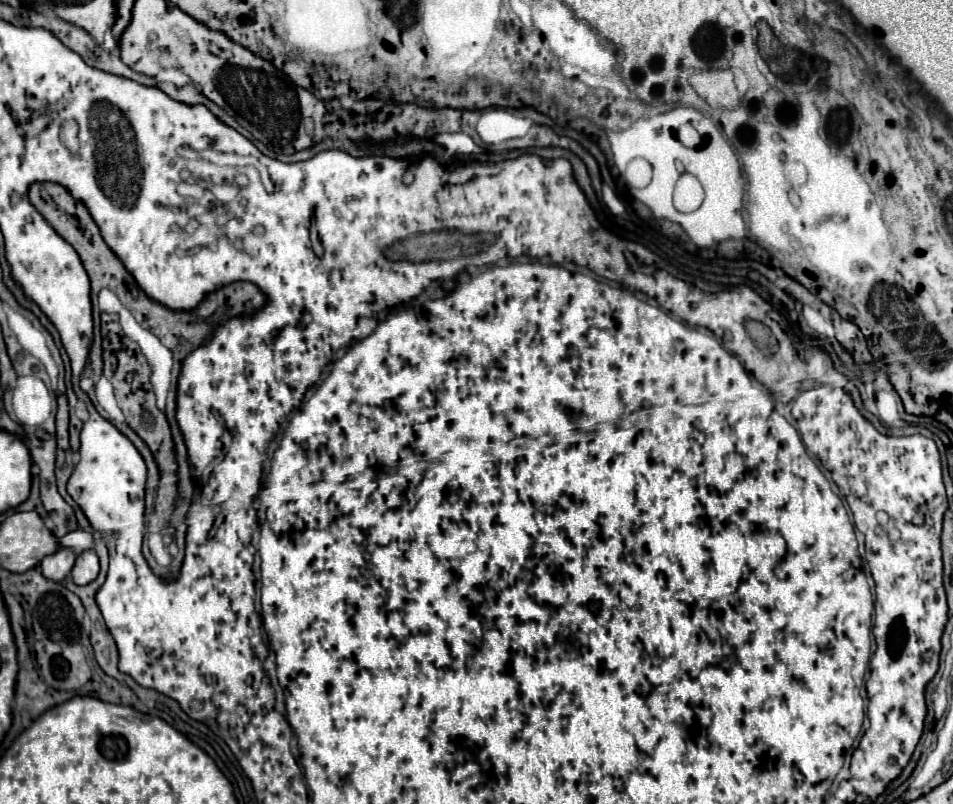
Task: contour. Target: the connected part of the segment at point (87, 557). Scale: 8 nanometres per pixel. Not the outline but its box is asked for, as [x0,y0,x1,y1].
[72,550,100,586]

